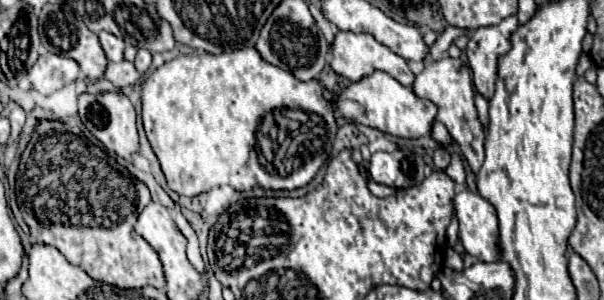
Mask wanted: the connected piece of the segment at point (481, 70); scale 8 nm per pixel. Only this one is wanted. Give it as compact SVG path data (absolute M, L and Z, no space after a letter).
M508 16L496 26L478 28L472 32L466 56L472 68L474 86L480 94L490 98L498 78L498 60L510 50L510 36L518 30L518 18Z

